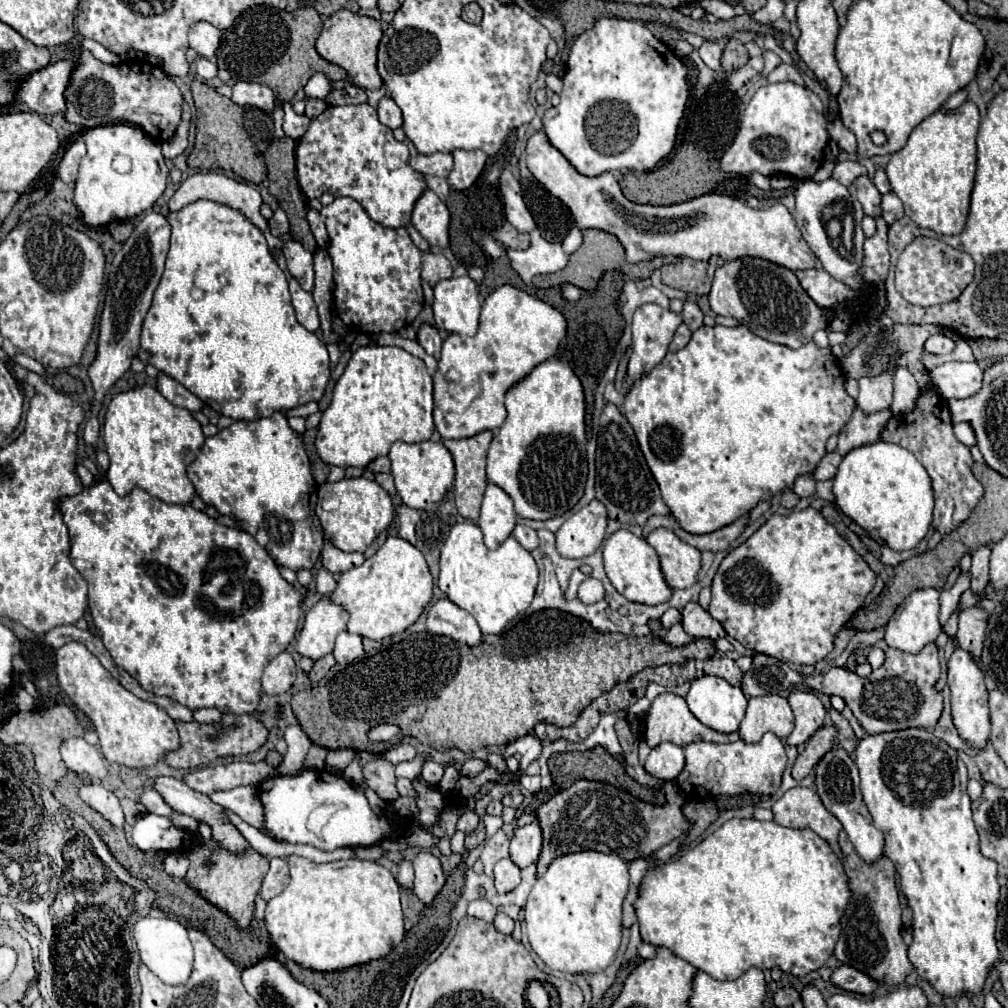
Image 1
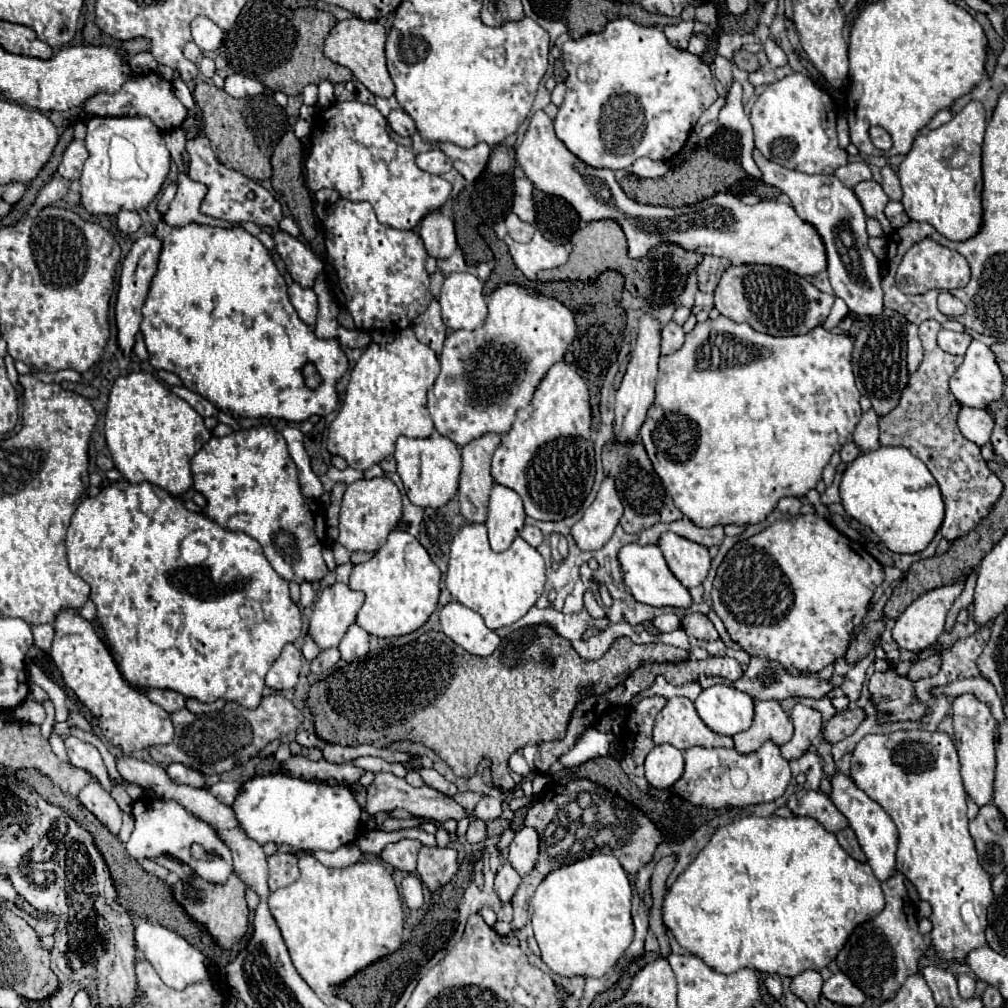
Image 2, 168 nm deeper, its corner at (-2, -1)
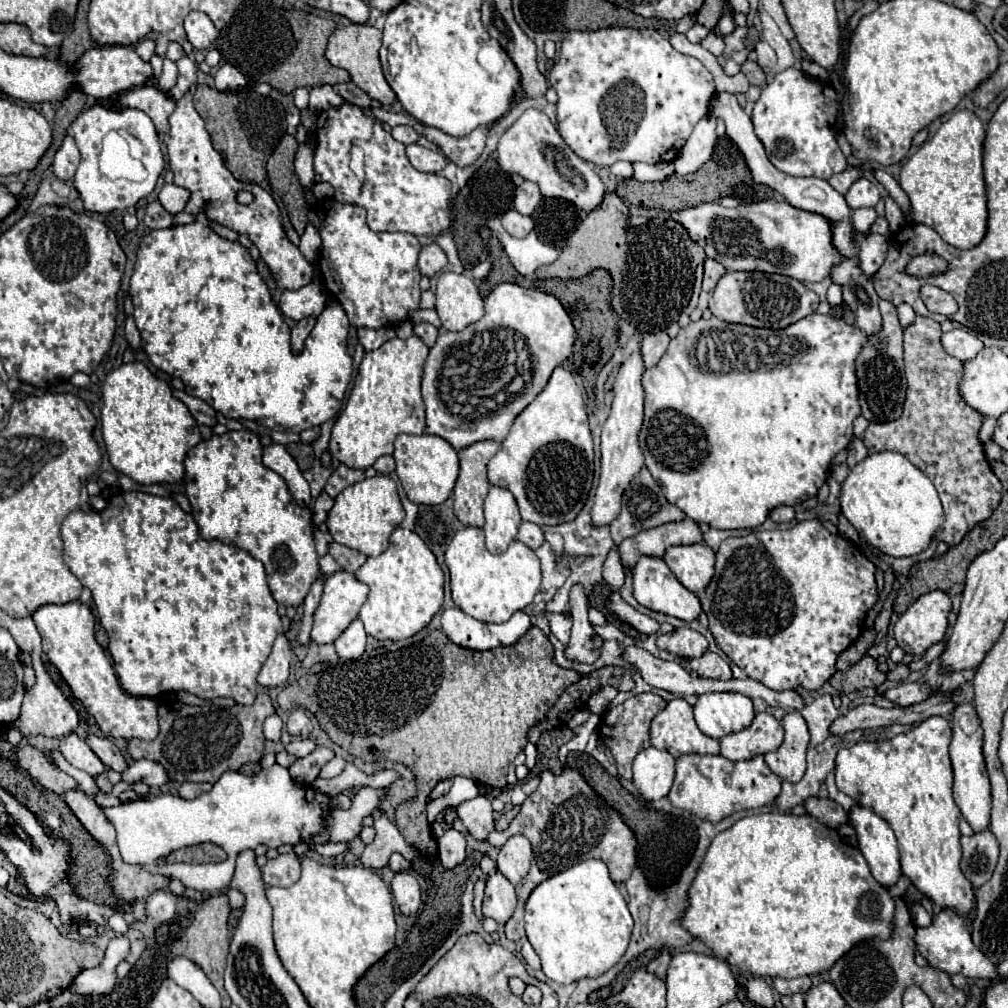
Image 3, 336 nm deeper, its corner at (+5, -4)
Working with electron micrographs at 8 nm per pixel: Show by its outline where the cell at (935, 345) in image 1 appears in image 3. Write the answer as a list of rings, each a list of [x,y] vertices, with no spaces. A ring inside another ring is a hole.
[[[953,328],[951,332],[945,332],[941,336],[941,344],[947,354],[963,362],[971,360],[971,356],[975,356],[983,348],[983,342],[975,336],[975,332],[967,328]]]

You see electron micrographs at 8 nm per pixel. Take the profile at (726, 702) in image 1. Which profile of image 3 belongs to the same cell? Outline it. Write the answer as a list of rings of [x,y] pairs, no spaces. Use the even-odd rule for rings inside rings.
[[[733,692],[701,694],[693,712],[699,730],[717,740],[747,728],[755,716],[751,700],[745,694]]]

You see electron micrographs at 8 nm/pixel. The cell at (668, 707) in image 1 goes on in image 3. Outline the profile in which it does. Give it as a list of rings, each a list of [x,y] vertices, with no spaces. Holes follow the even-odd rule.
[[[683,698],[667,706],[651,722],[651,746],[667,750],[679,758],[683,754],[719,754],[719,740],[705,736],[695,720],[693,708]]]

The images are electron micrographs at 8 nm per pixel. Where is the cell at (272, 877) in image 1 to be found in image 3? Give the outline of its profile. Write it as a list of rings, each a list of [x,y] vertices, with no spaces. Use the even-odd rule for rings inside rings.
[[[293,852],[279,854],[275,860],[267,860],[261,872],[267,886],[291,886],[301,876],[299,858]]]

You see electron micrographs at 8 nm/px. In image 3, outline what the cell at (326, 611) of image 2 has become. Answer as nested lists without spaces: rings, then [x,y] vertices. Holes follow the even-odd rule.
[[[337,572],[325,578],[321,602],[313,614],[311,640],[331,644],[357,618],[369,588],[355,580],[349,572]]]

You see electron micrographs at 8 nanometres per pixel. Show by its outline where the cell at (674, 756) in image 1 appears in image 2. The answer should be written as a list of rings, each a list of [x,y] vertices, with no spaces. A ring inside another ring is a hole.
[[[656,745],[644,761],[644,771],[654,789],[670,789],[684,771],[684,753],[672,745]]]

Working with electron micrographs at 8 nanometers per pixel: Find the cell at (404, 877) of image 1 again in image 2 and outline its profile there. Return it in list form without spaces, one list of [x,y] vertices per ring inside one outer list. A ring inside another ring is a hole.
[[[400,839],[396,843],[388,843],[382,849],[380,859],[400,871],[414,873],[416,871],[416,855],[418,855],[420,847],[422,847],[422,843],[418,839]]]

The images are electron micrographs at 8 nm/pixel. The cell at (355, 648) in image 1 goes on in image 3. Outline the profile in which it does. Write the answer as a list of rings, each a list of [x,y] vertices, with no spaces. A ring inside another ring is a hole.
[[[353,620],[349,624],[349,628],[335,640],[335,648],[337,648],[339,658],[345,658],[345,660],[359,658],[365,650],[365,638],[367,638],[367,634],[363,630],[361,620]]]

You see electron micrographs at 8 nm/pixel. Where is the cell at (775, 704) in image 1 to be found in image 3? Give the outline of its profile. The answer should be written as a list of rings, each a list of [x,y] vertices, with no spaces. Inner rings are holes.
[[[757,712],[755,720],[751,722],[749,728],[721,738],[721,754],[727,760],[749,760],[749,758],[753,758],[757,754],[767,754],[767,752],[777,750],[781,746],[781,742],[783,742],[783,726],[781,726],[781,722],[775,720],[775,716],[771,716],[769,712]]]

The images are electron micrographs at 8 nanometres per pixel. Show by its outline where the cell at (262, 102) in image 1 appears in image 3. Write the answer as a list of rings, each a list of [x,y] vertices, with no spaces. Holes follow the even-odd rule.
[[[223,64],[215,72],[215,88],[221,92],[233,92],[233,90],[239,90],[245,86],[247,86],[245,76],[237,68],[231,68],[231,64]]]

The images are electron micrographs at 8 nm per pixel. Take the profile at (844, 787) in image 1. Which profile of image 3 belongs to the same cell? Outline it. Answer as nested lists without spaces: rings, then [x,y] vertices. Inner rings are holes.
[[[853,806],[849,810],[849,822],[857,832],[859,850],[865,856],[873,878],[883,886],[895,884],[901,876],[901,868],[897,838],[891,826],[865,806]]]

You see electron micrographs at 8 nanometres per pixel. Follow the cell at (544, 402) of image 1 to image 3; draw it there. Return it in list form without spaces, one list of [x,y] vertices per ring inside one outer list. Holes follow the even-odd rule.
[[[553,370],[541,394],[515,418],[509,436],[487,468],[489,482],[515,496],[523,520],[555,526],[571,522],[579,514],[593,480],[593,440],[585,404],[571,372]]]

